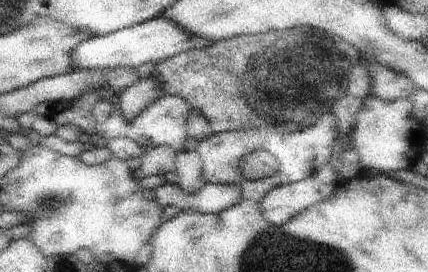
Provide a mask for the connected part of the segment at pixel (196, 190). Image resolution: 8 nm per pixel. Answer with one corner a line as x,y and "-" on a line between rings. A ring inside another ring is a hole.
183,149
177,153
177,185
189,195
199,195
207,187
203,161
197,151

